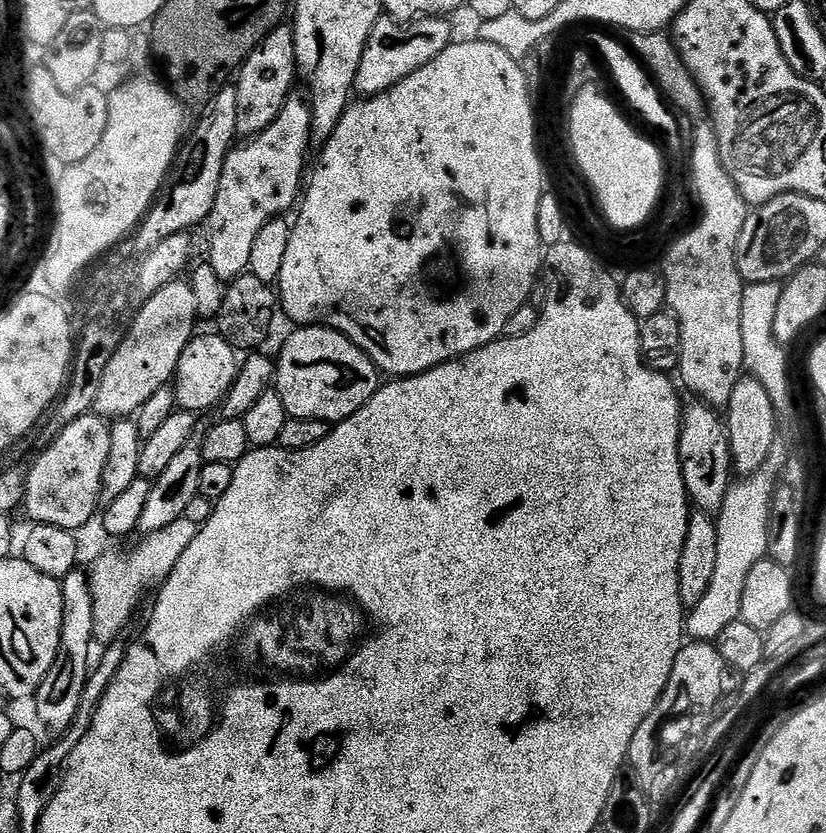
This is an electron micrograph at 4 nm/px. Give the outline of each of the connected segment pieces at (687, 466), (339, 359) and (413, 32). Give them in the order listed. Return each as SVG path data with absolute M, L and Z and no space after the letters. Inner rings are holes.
M692 402L683 409L680 422L680 465L688 499L701 512L717 514L726 501L728 488L734 481L732 451L728 445L728 429L721 413L703 402Z
M300 326L288 336L288 341L280 348L280 357L275 357L274 390L282 398L291 418L318 418L329 422L339 422L350 418L370 398L382 383L382 373L376 363L350 338L341 332L323 326Z
M429 16L411 22L382 18L370 30L370 38L366 42L366 50L362 54L362 62L358 62L355 91L361 97L377 96L402 82L402 78L410 78L414 70L422 70L426 62L434 62L442 50L452 44L451 26L447 19Z

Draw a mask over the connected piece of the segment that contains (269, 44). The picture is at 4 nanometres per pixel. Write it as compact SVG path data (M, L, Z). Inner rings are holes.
M281 26L266 34L264 41L241 63L235 80L234 87L238 94L237 137L251 138L262 134L262 130L266 130L266 126L270 126L270 122L278 118L282 106L286 106L286 102L293 95L292 83L298 80L291 27Z

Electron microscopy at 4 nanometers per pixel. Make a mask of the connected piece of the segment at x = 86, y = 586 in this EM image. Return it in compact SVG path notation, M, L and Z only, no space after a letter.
M77 570L66 574L60 581L62 590L62 638L60 653L50 666L50 674L42 680L34 697L36 712L40 720L52 734L62 734L74 722L74 714L78 714L78 702L82 702L82 690L86 690L90 660L88 655L94 649L94 598L91 596L89 573Z

